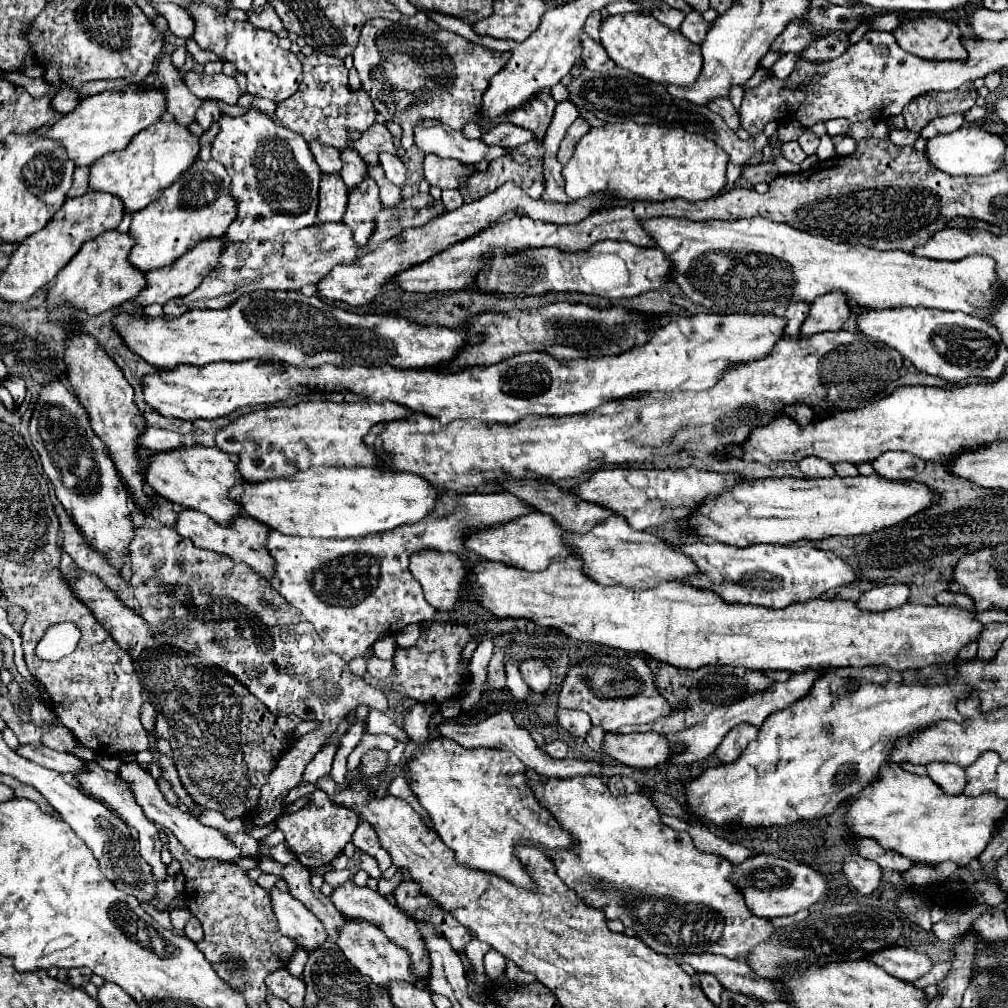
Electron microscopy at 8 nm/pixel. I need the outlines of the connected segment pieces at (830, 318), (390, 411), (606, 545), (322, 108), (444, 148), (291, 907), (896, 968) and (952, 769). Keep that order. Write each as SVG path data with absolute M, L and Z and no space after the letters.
M826 292L812 302L810 314L802 324L800 338L810 338L824 330L842 330L842 324L850 318L850 302L842 292Z
M310 400L296 406L274 406L244 414L216 432L216 446L240 458L238 472L248 482L292 476L308 466L378 466L376 454L362 438L376 422L404 418L406 408L394 402L324 402Z
M610 516L610 520L602 520L594 532L586 532L586 536L578 534L566 534L566 540L570 540L570 546L574 548L574 556L584 560L584 576L594 578L598 584L620 584L630 588L650 588L658 582L672 582L672 580L684 580L692 574L698 574L696 564L676 552L676 548L658 536L652 536L648 532L636 532L628 526L628 522L622 516Z
M314 52L306 56L304 62L304 80L294 96L280 102L276 108L276 118L290 130L300 132L306 140L320 140L338 150L350 146L350 136L346 128L354 128L358 132L366 132L376 122L376 110L370 96L364 90L350 90L348 86L348 70L344 60Z
M438 120L418 122L414 126L414 144L426 154L454 158L464 164L474 164L480 160L490 162L510 152L500 146L486 146L482 140L470 140L462 136L462 132L456 132Z
M272 888L268 892L280 932L296 940L298 948L306 950L308 954L314 952L314 948L322 948L322 944L328 940L322 922L288 892L280 892L278 888Z
M900 944L886 946L870 954L870 960L880 968L884 968L890 976L900 978L904 982L914 982L916 978L924 976L932 968L932 962L928 960L926 954L918 954Z
M930 762L926 766L928 776L946 792L946 794L960 794L966 784L964 768L948 762Z

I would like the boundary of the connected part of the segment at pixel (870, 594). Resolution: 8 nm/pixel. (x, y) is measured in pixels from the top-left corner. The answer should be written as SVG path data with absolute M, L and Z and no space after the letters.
M874 584L856 602L862 610L890 610L908 602L910 588L906 584Z

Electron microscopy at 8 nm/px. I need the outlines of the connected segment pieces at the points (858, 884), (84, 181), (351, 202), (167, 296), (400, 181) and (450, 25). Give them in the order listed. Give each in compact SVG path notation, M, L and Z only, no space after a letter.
M858 854L846 856L842 862L842 872L850 880L850 884L862 894L868 896L880 888L880 868L872 860L866 860Z
M90 166L76 168L76 172L74 172L74 188L68 192L68 198L76 198L76 196L82 196L82 194L88 192L88 172L90 172Z
M370 176L358 188L354 188L354 192L348 194L346 216L342 220L352 228L354 242L358 246L364 246L374 232L374 216L380 208L382 202L378 198L378 186Z
M214 238L214 240L200 242L190 252L186 252L184 256L180 256L178 260L174 260L174 264L170 264L166 268L156 268L156 270L146 272L148 286L134 298L136 304L140 304L140 306L148 306L148 304L156 304L156 302L158 304L166 304L168 300L176 298L176 296L190 294L206 278L206 274L210 272L210 268L214 268L218 264L218 258L222 256L224 244L226 244L226 238Z
M382 152L382 154L380 154L380 164L384 166L386 178L388 178L390 182L394 182L396 186L404 186L404 180L406 180L406 168L404 168L404 164L400 162L400 158L398 158L396 154Z
M425 11L425 13L429 18L432 18L432 20L436 20L436 24L438 24L440 28L446 28L446 30L450 30L450 32L462 34L462 36L468 38L468 40L476 40L476 34L474 34L472 26L468 26L464 20L458 20L458 18L454 18L454 16L442 16L442 12Z

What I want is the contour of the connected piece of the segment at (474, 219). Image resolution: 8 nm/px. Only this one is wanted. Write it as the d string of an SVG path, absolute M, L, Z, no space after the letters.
M506 182L496 192L488 194L480 200L474 200L470 204L464 204L456 210L450 210L450 212L446 212L444 216L440 216L438 220L434 220L432 224L428 224L420 230L400 232L398 236L394 236L392 240L388 240L386 244L376 248L374 252L356 260L354 264L336 266L332 272L328 272L320 280L318 292L320 292L320 296L324 296L328 300L340 300L340 302L346 302L350 306L362 306L362 304L368 304L370 300L374 300L374 296L382 290L382 286L386 282L390 282L402 270L432 258L434 254L450 248L452 244L468 240L470 236L490 228L490 224L508 220L510 216L528 216L532 220L542 220L542 222L552 222L552 224L574 224L574 222L584 220L586 216L590 216L592 212L596 212L604 206L614 206L614 200L606 200L606 196L586 196L582 200L574 200L574 202L568 202L568 204L548 202L548 200L542 200L542 198L534 200L534 198L526 196L526 192L520 186L516 186L514 182Z

